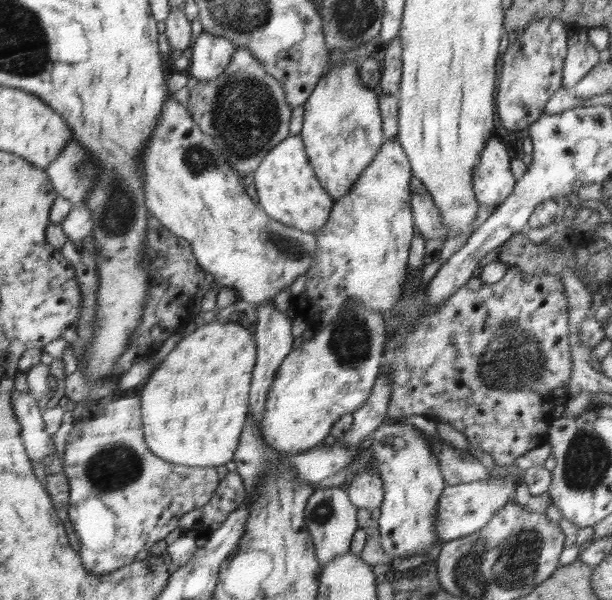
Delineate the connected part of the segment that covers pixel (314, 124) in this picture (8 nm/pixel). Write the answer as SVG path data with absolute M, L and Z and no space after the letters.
M339 62L333 68L329 68L319 78L315 89L303 104L304 120L300 137L303 140L309 163L315 170L315 175L321 186L333 201L345 196L351 186L357 182L361 172L373 162L375 154L379 152L384 141L382 133L382 117L379 107L378 89L368 89L361 84L357 62Z

